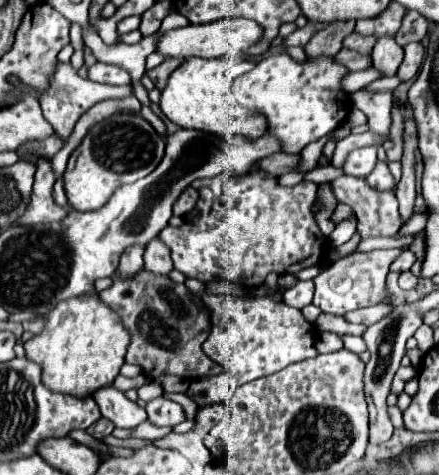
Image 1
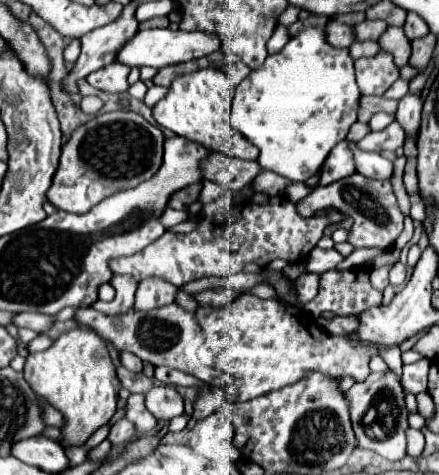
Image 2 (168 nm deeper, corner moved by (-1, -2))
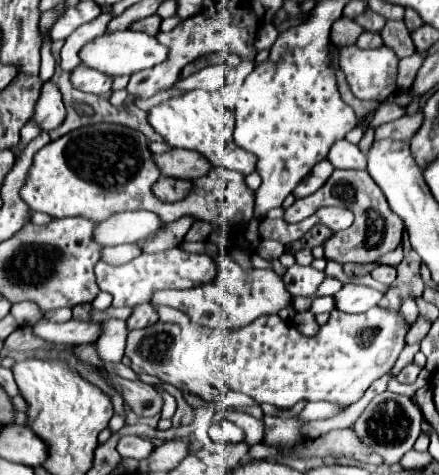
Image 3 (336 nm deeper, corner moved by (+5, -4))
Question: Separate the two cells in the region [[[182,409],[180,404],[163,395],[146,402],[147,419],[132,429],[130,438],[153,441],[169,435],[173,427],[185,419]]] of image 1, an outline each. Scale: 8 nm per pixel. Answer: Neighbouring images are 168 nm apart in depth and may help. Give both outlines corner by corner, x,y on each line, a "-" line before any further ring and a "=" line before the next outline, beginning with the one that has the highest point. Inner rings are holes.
161,395
145,404
147,420
156,426
173,428
185,419
185,412
180,404
=
146,419
145,422
132,429
130,438
153,441
169,435
171,431
173,431
173,428
156,426

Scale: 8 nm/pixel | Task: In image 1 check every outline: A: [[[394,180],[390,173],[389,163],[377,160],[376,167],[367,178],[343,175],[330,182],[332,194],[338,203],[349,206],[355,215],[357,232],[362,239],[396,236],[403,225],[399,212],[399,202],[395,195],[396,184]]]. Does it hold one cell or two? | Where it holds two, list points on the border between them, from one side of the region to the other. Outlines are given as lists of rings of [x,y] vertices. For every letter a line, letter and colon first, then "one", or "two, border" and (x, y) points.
A: two, border (365, 178), (376, 189), (394, 191)

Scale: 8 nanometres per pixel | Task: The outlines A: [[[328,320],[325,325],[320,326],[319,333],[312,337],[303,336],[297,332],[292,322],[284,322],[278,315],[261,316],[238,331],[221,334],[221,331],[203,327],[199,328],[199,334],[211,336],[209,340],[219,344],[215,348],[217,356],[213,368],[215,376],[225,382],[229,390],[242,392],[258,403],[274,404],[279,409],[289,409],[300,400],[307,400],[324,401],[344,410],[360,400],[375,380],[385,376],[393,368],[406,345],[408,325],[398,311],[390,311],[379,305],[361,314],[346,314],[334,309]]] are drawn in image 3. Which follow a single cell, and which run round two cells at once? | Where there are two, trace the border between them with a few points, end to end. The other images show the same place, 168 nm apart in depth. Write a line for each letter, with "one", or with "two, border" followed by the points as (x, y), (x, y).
A: one

